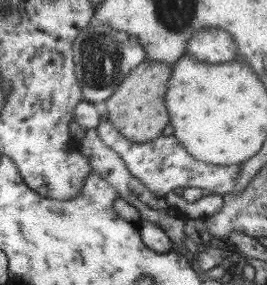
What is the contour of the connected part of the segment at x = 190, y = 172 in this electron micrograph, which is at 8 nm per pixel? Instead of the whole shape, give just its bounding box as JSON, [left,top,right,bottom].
[96,120,242,198]

